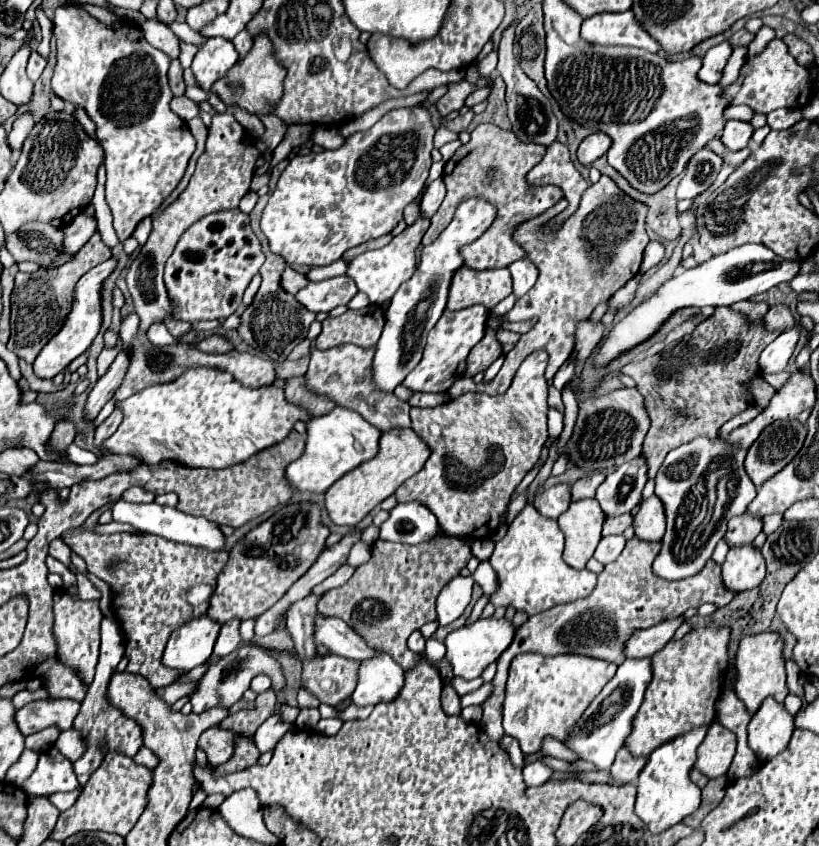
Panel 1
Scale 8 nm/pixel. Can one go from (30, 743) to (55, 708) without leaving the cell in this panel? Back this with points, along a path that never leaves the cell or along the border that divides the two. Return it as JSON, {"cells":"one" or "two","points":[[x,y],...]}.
{"cells":"two","points":[[24,736],[36,733],[37,731],[41,731],[41,729],[46,729],[47,727],[52,726],[58,727],[61,731]]}

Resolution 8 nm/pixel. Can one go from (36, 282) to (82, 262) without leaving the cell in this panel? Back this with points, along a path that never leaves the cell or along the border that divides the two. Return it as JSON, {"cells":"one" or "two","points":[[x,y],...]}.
{"cells":"one","points":[[60,282]]}

